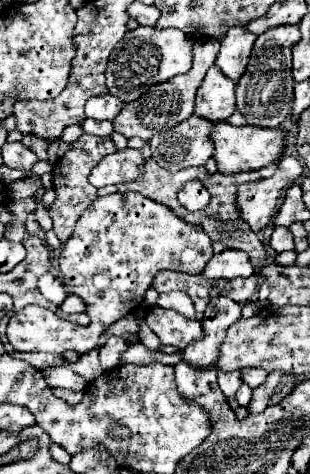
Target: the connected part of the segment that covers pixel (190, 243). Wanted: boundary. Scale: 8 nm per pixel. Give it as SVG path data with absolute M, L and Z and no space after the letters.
M127 192L127 194L111 194L105 198L97 198L77 220L73 236L63 244L63 250L59 254L59 270L63 278L67 280L67 290L71 294L77 294L83 298L83 302L89 306L89 316L91 324L89 326L77 326L69 324L57 314L47 312L47 314L35 314L33 320L29 322L29 330L33 336L33 342L43 342L33 346L31 352L55 352L61 354L65 350L75 350L79 354L85 354L93 348L97 348L101 334L115 324L117 320L125 318L127 314L135 312L139 304L143 304L145 292L151 288L151 282L157 272L161 270L179 270L187 274L199 274L205 264L211 260L213 250L211 250L211 240L201 228L187 224L179 216L175 216L167 206L157 204L149 198L143 198L137 192Z

